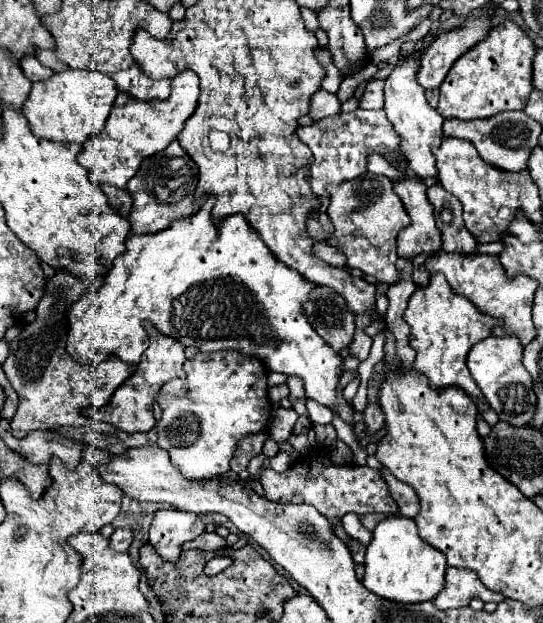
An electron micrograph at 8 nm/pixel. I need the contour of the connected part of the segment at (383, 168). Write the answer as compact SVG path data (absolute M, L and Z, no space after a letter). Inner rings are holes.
M371 154L369 156L369 170L375 172L375 174L385 174L391 180L401 180L403 178L401 172L397 172L395 168L391 168L389 162L383 156L379 156L379 154Z

